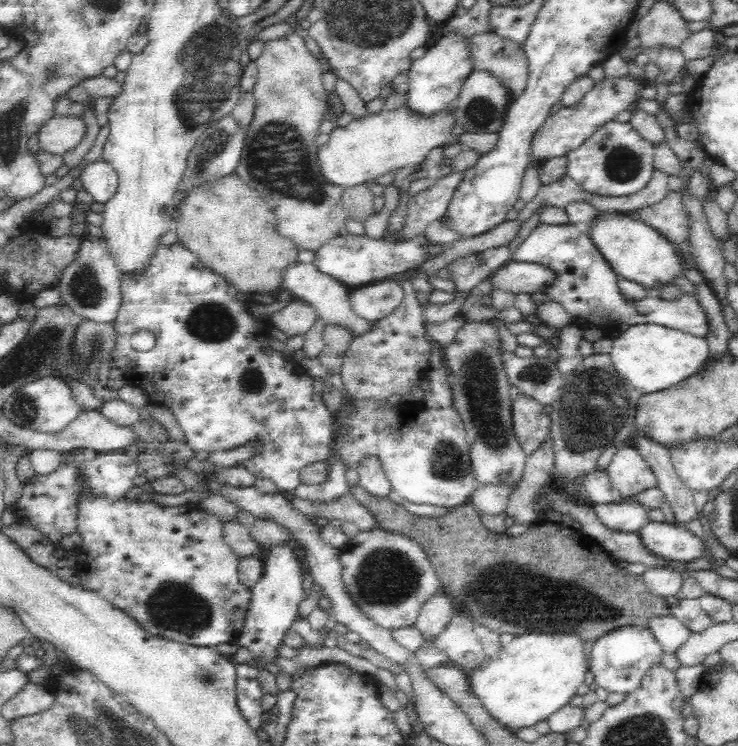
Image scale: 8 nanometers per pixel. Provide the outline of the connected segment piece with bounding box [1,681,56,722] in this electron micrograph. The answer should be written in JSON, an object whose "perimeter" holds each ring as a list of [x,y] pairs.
{"perimeter":[[[28,681],[18,695],[1,706],[1,713],[11,722],[21,716],[30,716],[48,710],[54,704],[56,697],[46,684],[38,685]]]}

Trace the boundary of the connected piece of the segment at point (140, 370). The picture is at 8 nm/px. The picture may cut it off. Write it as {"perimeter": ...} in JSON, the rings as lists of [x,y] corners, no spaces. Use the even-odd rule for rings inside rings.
{"perimeter":[[[182,243],[160,246],[156,248],[151,263],[137,275],[121,274],[121,305],[114,320],[116,331],[116,346],[113,352],[115,366],[124,373],[124,378],[128,386],[138,387],[148,395],[151,404],[166,406],[174,415],[178,425],[184,434],[188,445],[193,453],[205,451],[207,453],[217,452],[218,450],[233,450],[238,446],[248,444],[248,442],[262,443],[262,454],[256,456],[253,461],[246,462],[243,466],[256,479],[269,479],[274,482],[279,492],[286,495],[291,494],[296,486],[301,484],[301,470],[316,462],[330,462],[332,456],[332,445],[334,442],[333,431],[335,429],[335,417],[328,411],[320,396],[313,394],[314,387],[311,386],[312,379],[302,370],[294,368],[295,363],[286,353],[276,351],[271,347],[270,330],[272,324],[266,318],[254,317],[250,312],[250,307],[236,297],[239,290],[236,290],[221,274],[216,274],[213,270],[202,263],[199,258],[188,250]],[[139,330],[148,330],[155,336],[155,346],[148,351],[137,351],[130,344],[130,337],[134,336]]]}

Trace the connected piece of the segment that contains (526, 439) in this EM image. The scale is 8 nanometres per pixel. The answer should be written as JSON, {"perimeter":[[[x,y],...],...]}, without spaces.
{"perimeter":[[[512,386],[511,390],[514,429],[524,453],[530,457],[551,439],[551,417],[538,401],[518,395]]]}

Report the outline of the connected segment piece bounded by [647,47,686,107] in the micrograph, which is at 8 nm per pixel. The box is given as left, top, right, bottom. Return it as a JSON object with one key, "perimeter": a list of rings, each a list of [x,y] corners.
{"perimeter":[[[652,48],[647,50],[649,61],[659,67],[660,75],[655,82],[653,91],[656,94],[656,101],[662,107],[665,98],[669,95],[668,85],[675,79],[685,66],[683,53],[675,48]]]}

